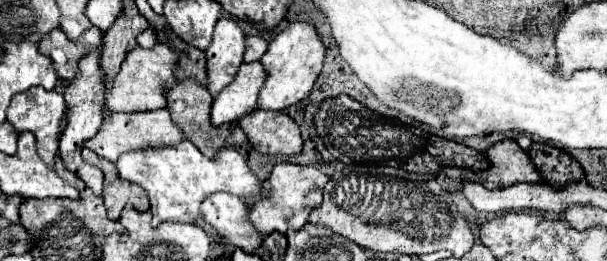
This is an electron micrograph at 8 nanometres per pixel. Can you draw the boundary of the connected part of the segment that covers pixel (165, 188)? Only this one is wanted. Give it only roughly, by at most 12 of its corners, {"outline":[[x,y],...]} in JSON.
{"outline":[[190,140],[126,152],[120,178],[148,192],[154,224],[196,222],[212,192],[252,198],[234,148]]}

